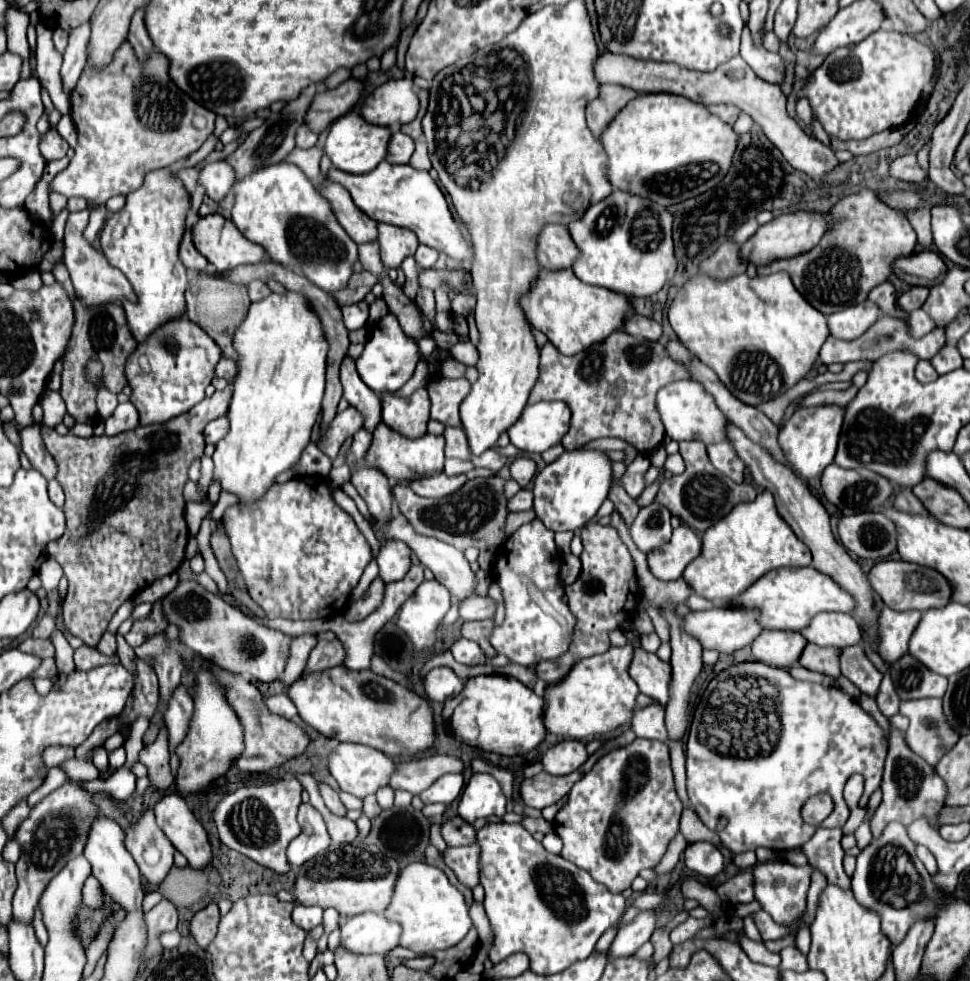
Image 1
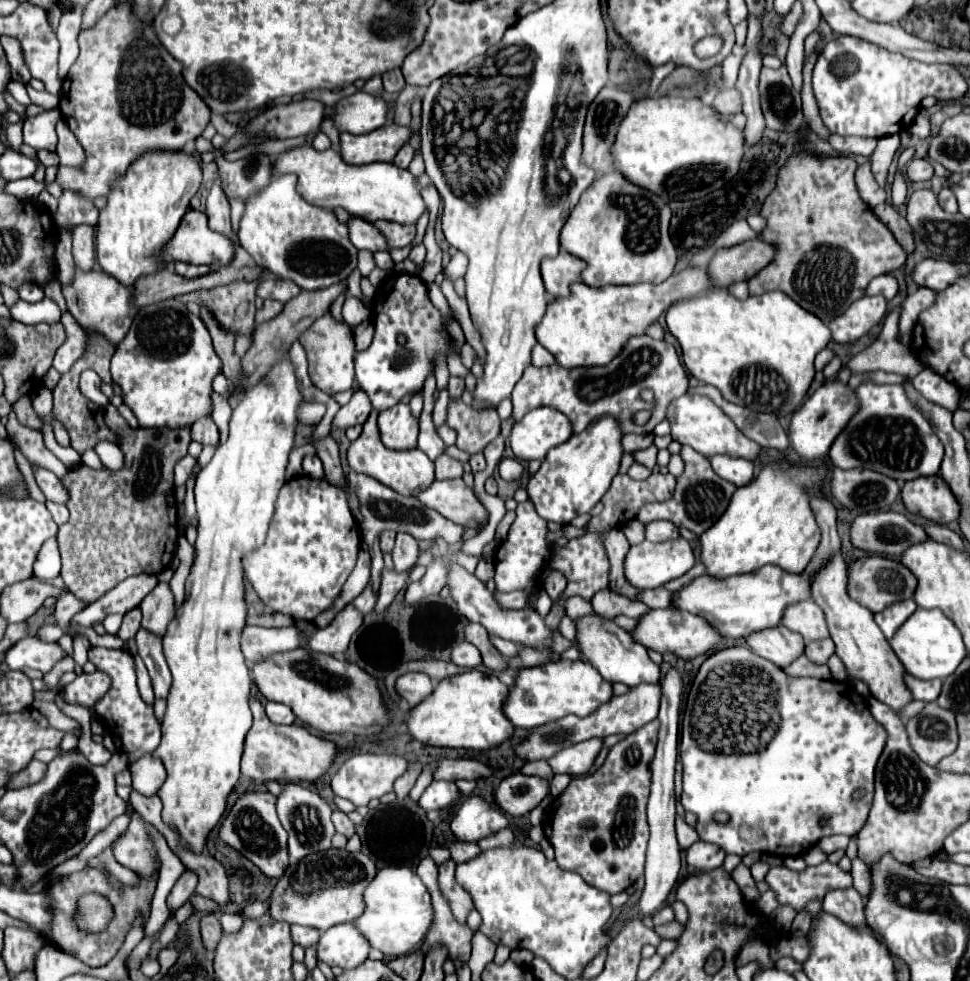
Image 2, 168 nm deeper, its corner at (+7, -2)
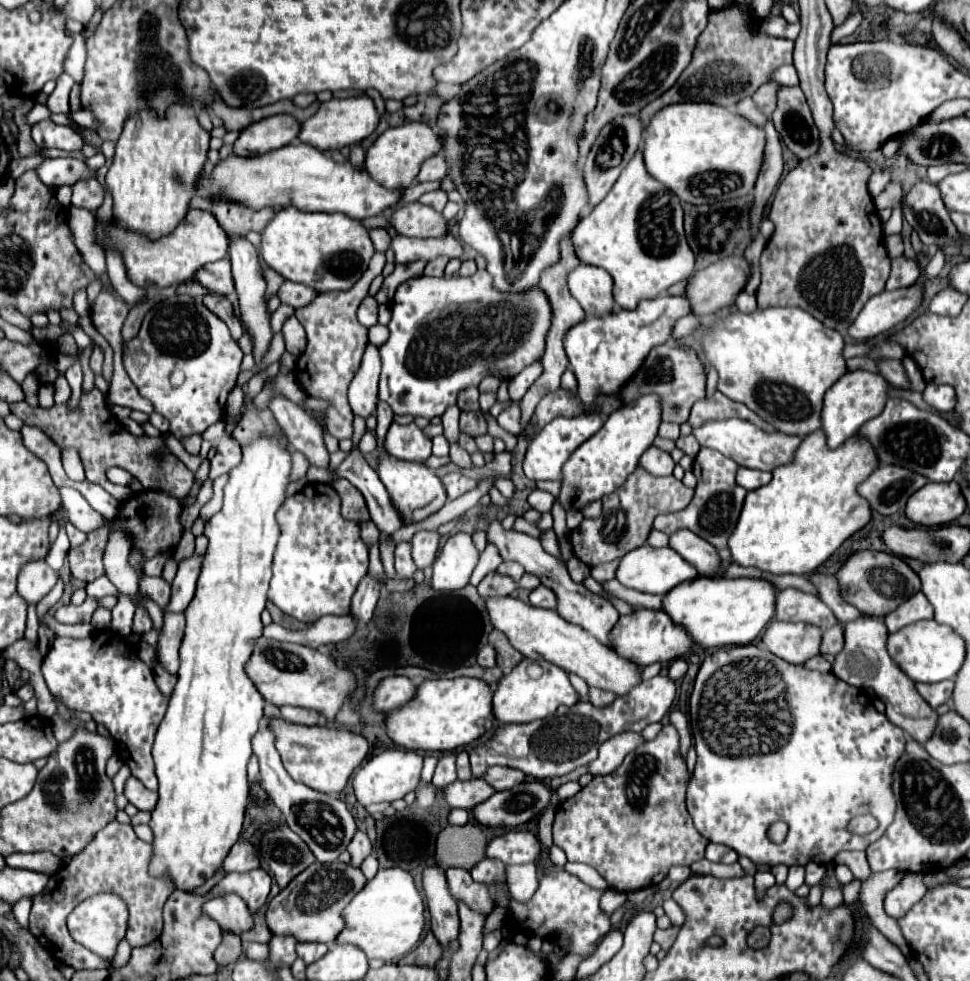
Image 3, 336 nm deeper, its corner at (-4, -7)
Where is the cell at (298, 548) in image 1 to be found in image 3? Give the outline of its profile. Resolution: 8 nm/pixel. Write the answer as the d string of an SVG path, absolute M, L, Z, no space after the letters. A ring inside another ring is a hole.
M308 483L302 491L288 497L278 511L278 519L284 519L284 537L278 541L274 553L268 599L286 615L296 617L302 623L314 623L322 615L348 615L350 599L368 573L368 545L360 537L360 525L344 519L340 515L340 507L342 499L330 485Z

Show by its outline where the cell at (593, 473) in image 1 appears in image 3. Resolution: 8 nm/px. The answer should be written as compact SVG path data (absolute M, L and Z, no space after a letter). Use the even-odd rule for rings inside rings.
M640 397L638 401L634 401L634 405L626 405L626 409L618 409L618 413L612 413L604 421L602 429L588 441L584 441L562 467L562 487L556 501L566 511L580 511L592 501L598 501L604 495L620 489L628 475L638 467L638 459L642 457L642 453L652 445L658 425L658 397Z

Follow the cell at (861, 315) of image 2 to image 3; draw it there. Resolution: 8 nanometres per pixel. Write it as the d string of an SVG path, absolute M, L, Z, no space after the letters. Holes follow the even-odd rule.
M918 285L896 291L882 291L864 305L856 321L850 325L848 335L854 341L868 341L880 333L886 333L902 323L920 305L920 301L922 291Z

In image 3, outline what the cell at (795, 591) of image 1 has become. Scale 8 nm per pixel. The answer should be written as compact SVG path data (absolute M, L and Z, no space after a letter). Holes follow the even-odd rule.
M696 577L694 581L686 581L676 585L670 593L664 595L664 611L674 619L674 623L684 625L686 633L694 639L696 645L702 647L728 647L728 645L748 645L764 631L764 627L772 621L776 613L776 587L758 577L742 577L742 579L724 579L724 577Z

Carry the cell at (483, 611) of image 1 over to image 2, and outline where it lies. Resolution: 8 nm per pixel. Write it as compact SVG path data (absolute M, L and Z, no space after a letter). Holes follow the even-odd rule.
M495 592L495 598L499 600L499 604L503 608L525 608L527 606L527 592L509 592L509 594L501 594L501 592Z

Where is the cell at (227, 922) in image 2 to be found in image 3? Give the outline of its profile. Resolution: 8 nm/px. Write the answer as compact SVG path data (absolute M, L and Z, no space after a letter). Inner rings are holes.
M250 941L250 943L246 945L246 957L248 957L248 959L256 959L256 961L266 961L266 959L268 959L268 945Z

